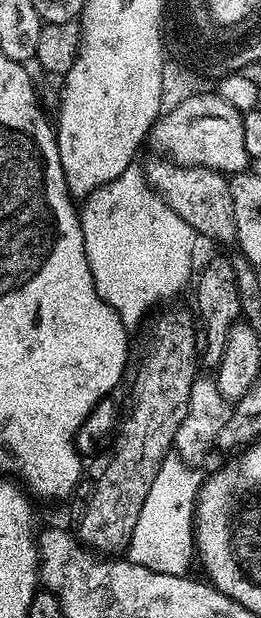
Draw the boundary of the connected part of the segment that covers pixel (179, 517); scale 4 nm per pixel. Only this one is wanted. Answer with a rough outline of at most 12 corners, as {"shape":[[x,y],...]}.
{"shape":[[169,454],[127,559],[183,576],[194,562],[200,470]]}

